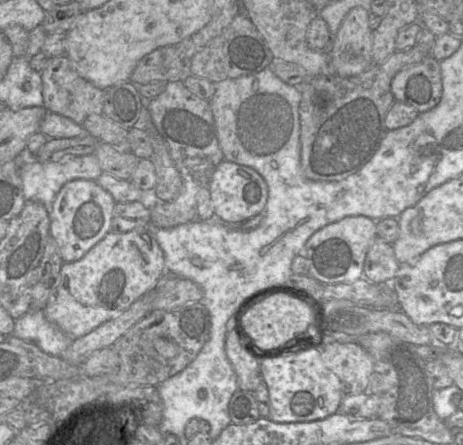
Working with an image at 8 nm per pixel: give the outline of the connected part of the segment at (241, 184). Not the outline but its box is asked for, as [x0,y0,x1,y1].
[208,160,268,224]

